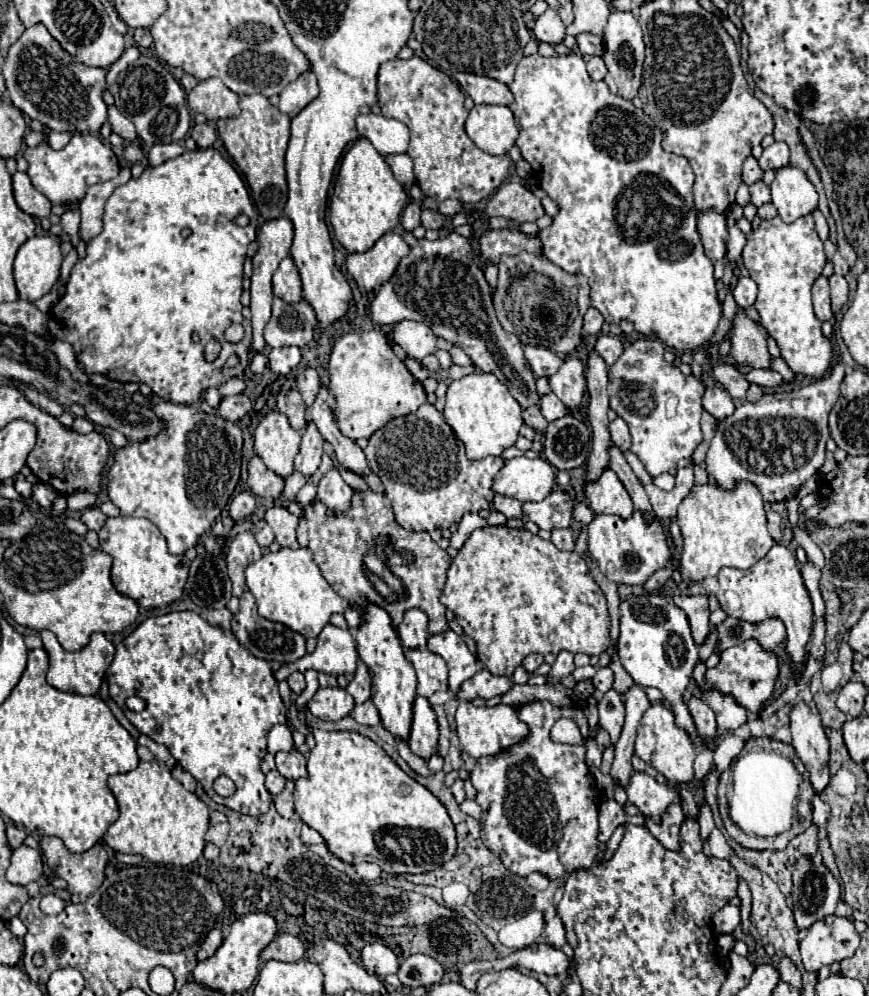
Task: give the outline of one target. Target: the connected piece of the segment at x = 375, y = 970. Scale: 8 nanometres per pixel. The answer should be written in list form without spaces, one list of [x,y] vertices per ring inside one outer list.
[[[375,942],[375,944],[367,944],[361,950],[361,964],[367,972],[385,978],[389,974],[397,974],[399,970],[399,958],[393,954],[393,950],[389,950],[387,946]]]

